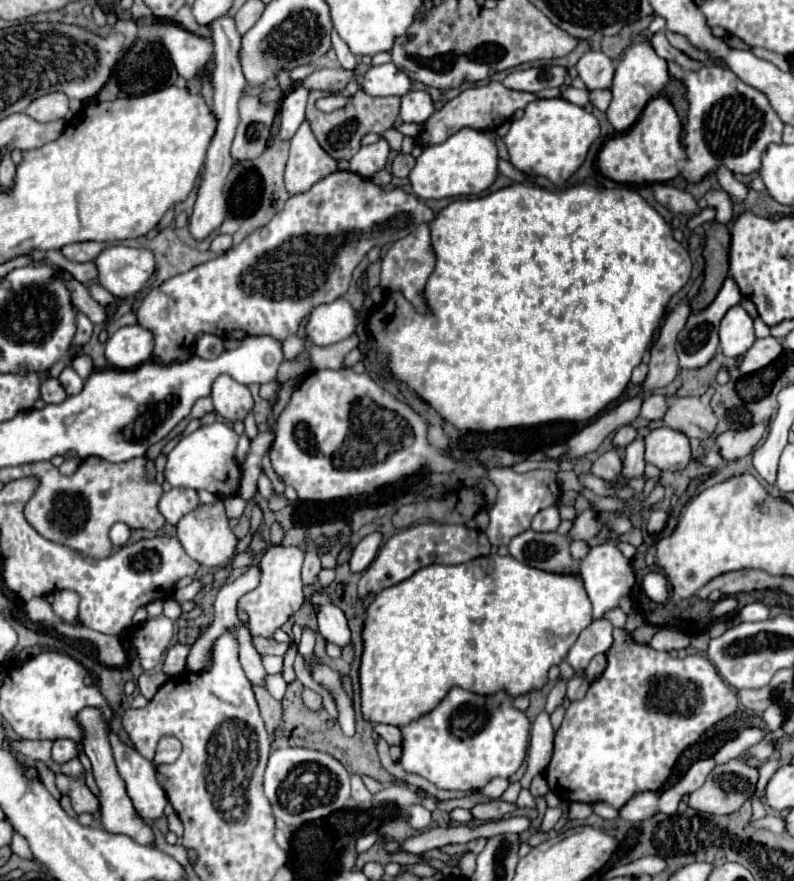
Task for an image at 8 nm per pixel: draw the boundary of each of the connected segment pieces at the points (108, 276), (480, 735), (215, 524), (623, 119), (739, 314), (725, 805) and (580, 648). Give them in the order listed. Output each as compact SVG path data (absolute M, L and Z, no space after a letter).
M124 245L106 247L96 259L100 285L118 299L136 295L154 273L154 253Z
M452 687L430 713L424 713L412 723L400 727L402 755L398 763L404 767L404 771L428 779L438 789L468 793L472 789L480 789L494 777L510 777L518 771L526 757L526 747L530 739L528 731L530 721L526 713L514 707L514 699L506 691L498 691L494 695L478 695L462 687Z
M216 501L210 505L198 505L198 509L192 509L190 513L186 513L176 525L176 537L182 543L184 551L192 559L196 559L200 565L206 565L206 567L228 565L234 557L234 547L238 543L236 535L232 533L228 525L228 517L226 517L222 501Z
M642 33L632 41L632 45L626 49L626 55L620 59L616 73L614 73L614 81L612 81L614 99L606 111L606 117L616 133L626 133L640 117L646 103L652 101L654 97L658 97L662 93L666 81L670 79L666 61L654 53L652 45L648 43L648 37L650 37L648 33Z
M730 307L728 313L724 315L720 323L720 349L726 357L740 357L746 353L752 343L756 341L754 337L754 327L750 315L740 307Z
M738 759L716 765L702 787L690 793L688 805L702 813L728 815L740 809L754 793L758 771Z
M594 619L572 645L566 655L566 661L574 667L574 671L584 671L590 659L598 653L604 653L612 645L612 623L608 619Z

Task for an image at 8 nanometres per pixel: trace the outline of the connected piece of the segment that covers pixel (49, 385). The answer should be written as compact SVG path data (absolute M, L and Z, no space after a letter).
M46 379L40 387L40 393L42 393L44 403L62 403L68 397L56 379Z

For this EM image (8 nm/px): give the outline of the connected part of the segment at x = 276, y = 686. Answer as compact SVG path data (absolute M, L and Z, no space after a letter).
M266 675L266 691L274 697L274 699L282 699L284 697L284 693L286 693L286 687L288 687L288 683L284 681L284 677L282 675Z

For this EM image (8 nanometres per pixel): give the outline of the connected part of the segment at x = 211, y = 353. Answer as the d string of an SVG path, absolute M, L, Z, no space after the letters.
M202 335L196 341L196 355L202 359L216 359L224 351L224 341L216 335Z

